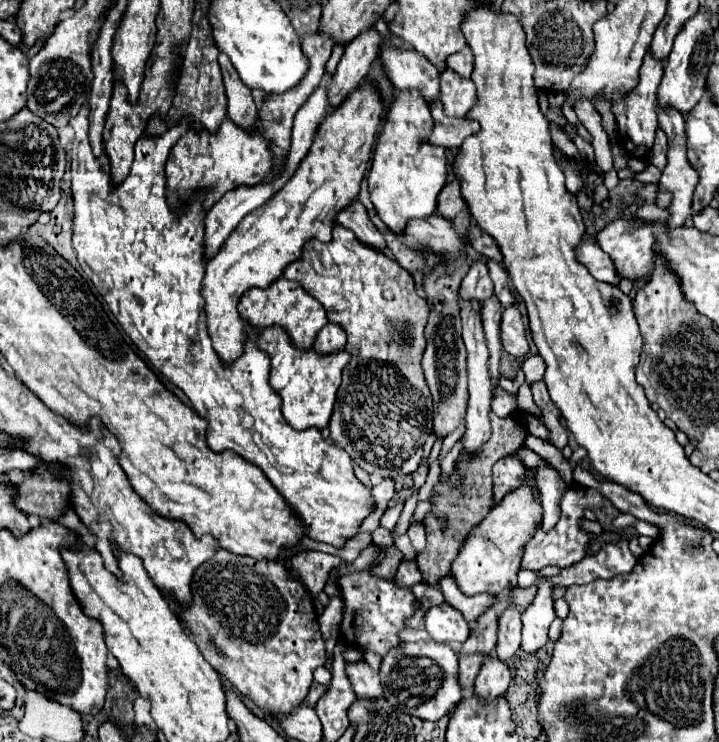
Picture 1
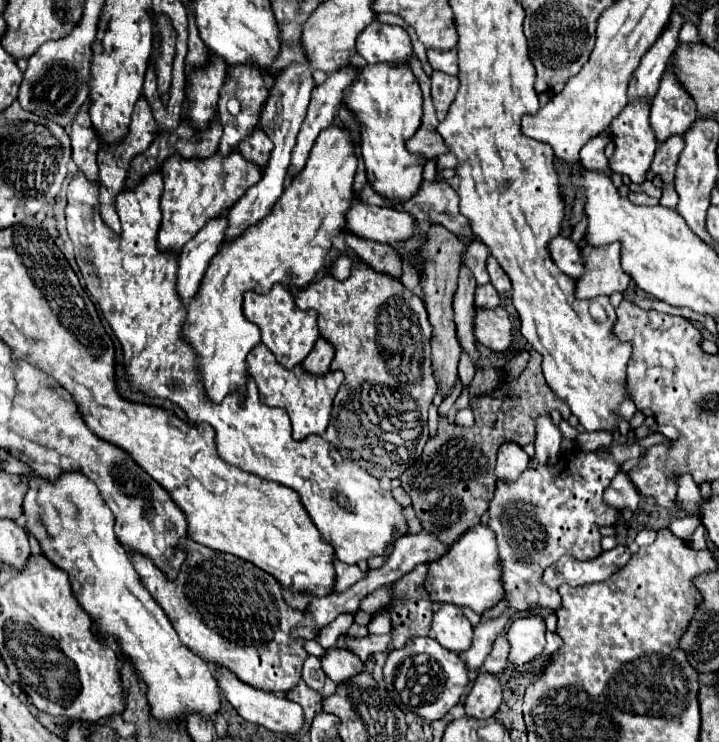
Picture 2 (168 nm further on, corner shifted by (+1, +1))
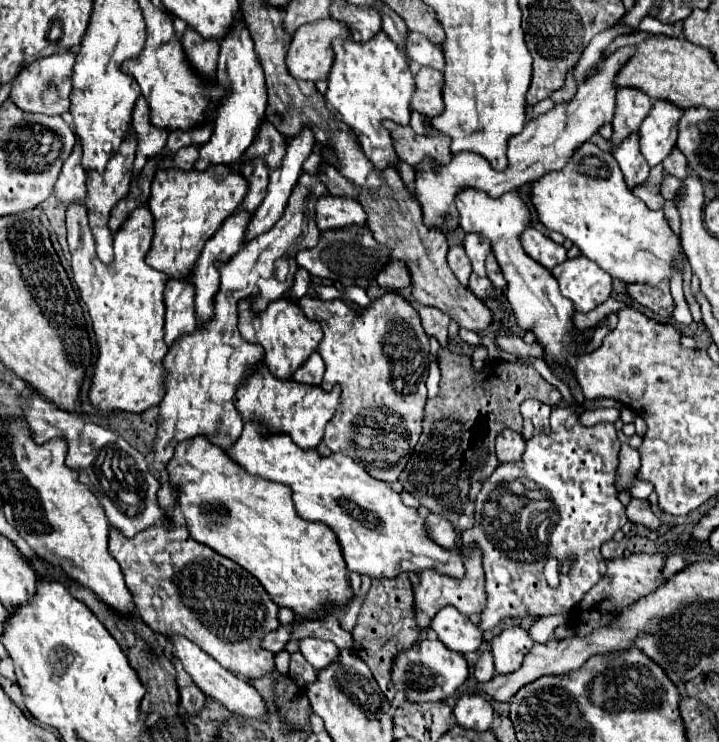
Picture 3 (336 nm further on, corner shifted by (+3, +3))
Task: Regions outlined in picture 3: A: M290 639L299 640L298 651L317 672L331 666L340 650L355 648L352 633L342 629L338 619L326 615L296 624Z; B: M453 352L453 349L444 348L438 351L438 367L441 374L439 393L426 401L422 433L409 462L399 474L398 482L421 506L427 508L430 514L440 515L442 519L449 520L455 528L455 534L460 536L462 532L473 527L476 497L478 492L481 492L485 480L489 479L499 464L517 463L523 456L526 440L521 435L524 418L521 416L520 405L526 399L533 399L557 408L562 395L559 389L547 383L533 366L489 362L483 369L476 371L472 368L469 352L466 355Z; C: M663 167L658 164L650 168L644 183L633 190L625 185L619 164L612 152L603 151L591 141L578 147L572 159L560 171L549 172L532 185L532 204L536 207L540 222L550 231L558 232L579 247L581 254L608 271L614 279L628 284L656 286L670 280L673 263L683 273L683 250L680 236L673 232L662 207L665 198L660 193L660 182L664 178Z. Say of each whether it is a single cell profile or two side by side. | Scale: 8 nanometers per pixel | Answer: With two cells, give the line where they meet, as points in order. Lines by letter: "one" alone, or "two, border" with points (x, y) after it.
A: two, border (299, 640), (306, 637), (321, 638), (333, 642), (340, 649)
B: two, border (520, 434), (516, 430), (505, 428), (495, 438), (495, 456), (499, 463)
C: two, border (632, 190), (636, 196), (651, 208), (661, 209)

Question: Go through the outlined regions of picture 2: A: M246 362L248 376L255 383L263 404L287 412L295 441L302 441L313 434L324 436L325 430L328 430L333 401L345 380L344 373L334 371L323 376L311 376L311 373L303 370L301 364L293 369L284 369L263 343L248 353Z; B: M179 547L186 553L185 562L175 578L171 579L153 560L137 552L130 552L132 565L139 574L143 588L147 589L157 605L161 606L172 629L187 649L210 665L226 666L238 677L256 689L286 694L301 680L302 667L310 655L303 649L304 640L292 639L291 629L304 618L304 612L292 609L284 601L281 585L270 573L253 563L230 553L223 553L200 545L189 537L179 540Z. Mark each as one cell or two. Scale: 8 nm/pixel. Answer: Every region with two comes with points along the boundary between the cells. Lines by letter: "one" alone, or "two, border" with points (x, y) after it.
A: one
B: one

